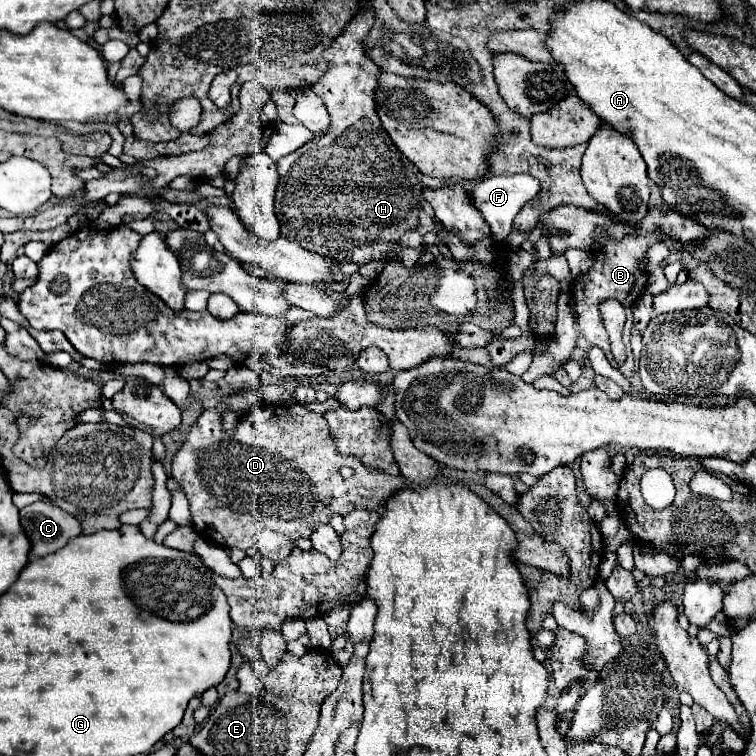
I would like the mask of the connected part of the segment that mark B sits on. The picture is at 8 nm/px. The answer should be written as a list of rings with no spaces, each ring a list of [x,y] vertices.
[[[651,207],[645,215],[645,219],[641,219],[641,223],[629,223],[633,227],[637,227],[637,235],[627,235],[625,239],[613,239],[613,243],[605,243],[605,247],[599,247],[597,251],[593,251],[593,267],[583,273],[581,277],[577,277],[573,281],[573,307],[577,313],[577,331],[591,343],[597,345],[601,349],[609,349],[609,337],[601,319],[601,311],[599,305],[605,299],[617,299],[621,301],[621,305],[625,307],[627,315],[627,327],[625,327],[625,337],[629,337],[631,325],[633,325],[633,315],[631,309],[635,305],[635,301],[641,297],[641,293],[645,291],[647,285],[647,273],[641,269],[641,263],[645,261],[645,252],[653,243],[657,243],[661,239],[661,235],[657,235],[657,231],[665,231],[665,235],[673,235],[673,239],[681,242],[691,241],[691,239],[701,239],[701,237],[709,237],[711,231],[705,229],[703,225],[695,223],[689,217],[683,217],[681,213],[677,213],[675,209],[659,209],[659,207]]]

